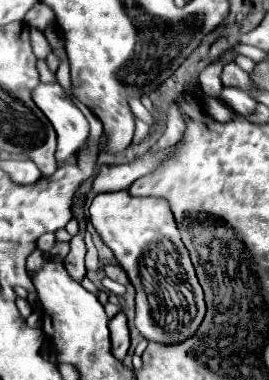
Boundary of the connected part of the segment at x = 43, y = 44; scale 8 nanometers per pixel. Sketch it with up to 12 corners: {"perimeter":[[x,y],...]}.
{"perimeter":[[30,28],[32,50],[36,58],[50,52],[48,40],[38,28]]}

